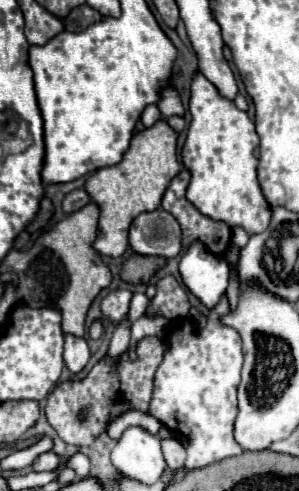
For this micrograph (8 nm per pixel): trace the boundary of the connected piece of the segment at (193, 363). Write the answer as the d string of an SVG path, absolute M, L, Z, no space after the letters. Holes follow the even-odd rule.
M222 302L210 312L204 330L200 332L192 320L174 320L168 326L166 342L168 352L156 372L154 396L150 402L150 414L158 418L168 430L180 432L188 438L188 460L186 470L204 468L228 456L242 454L242 448L232 436L232 426L236 418L236 388L240 384L242 368L242 340L234 328L218 324L220 314L228 314L228 302ZM202 384L210 384L212 398L202 398Z

